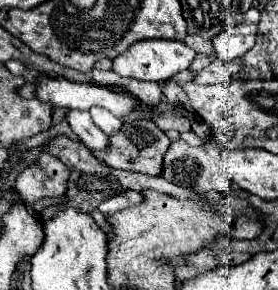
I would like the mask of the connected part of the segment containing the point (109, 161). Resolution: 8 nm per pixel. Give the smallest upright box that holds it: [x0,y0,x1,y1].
[101,121,169,175]

